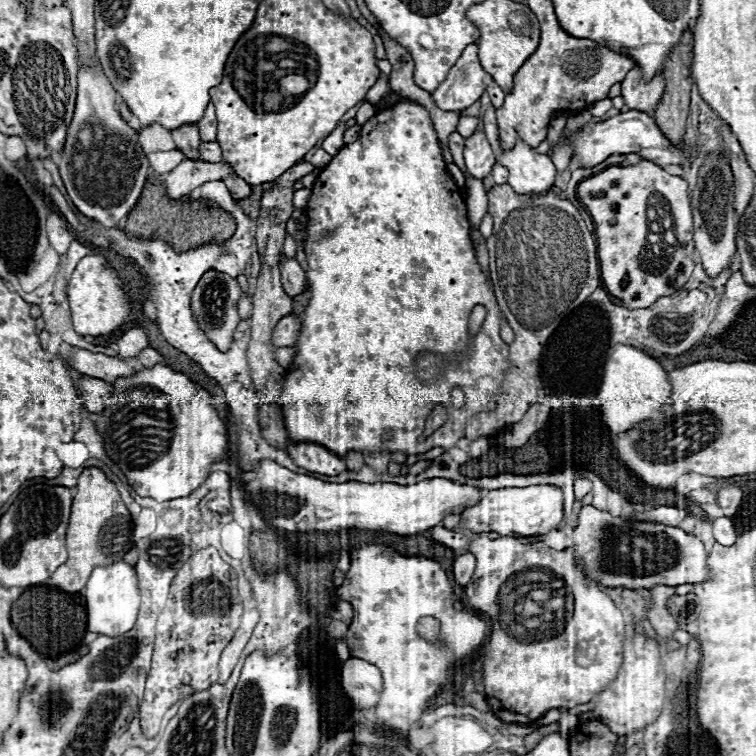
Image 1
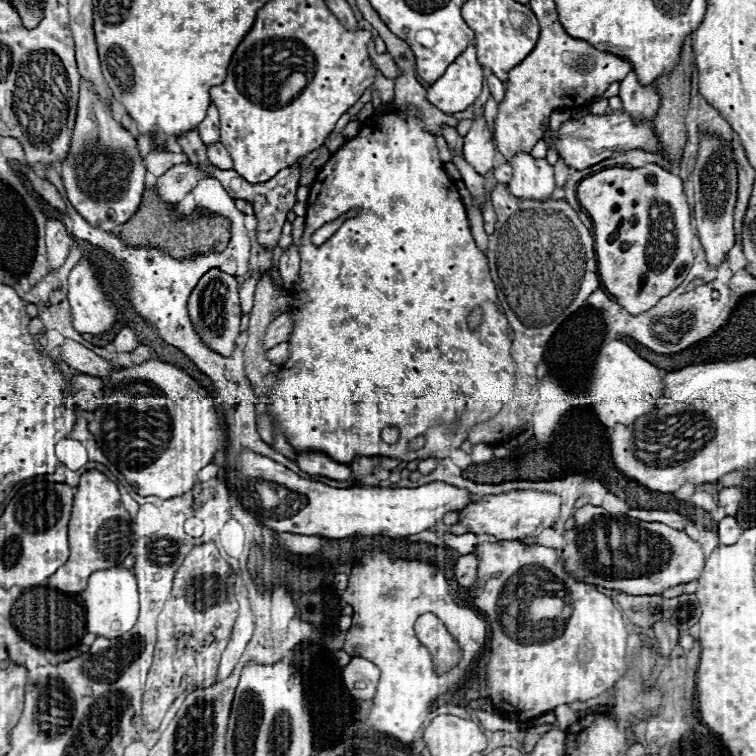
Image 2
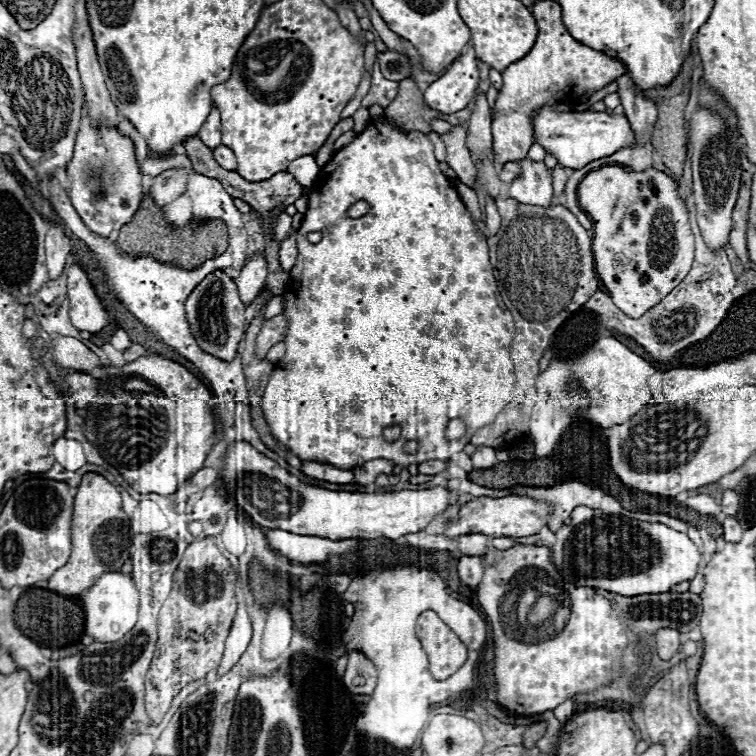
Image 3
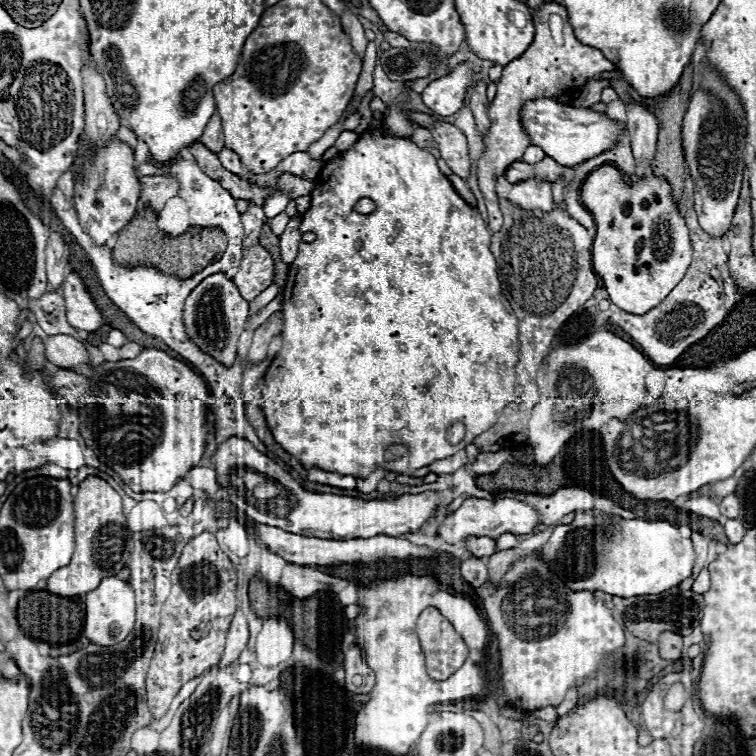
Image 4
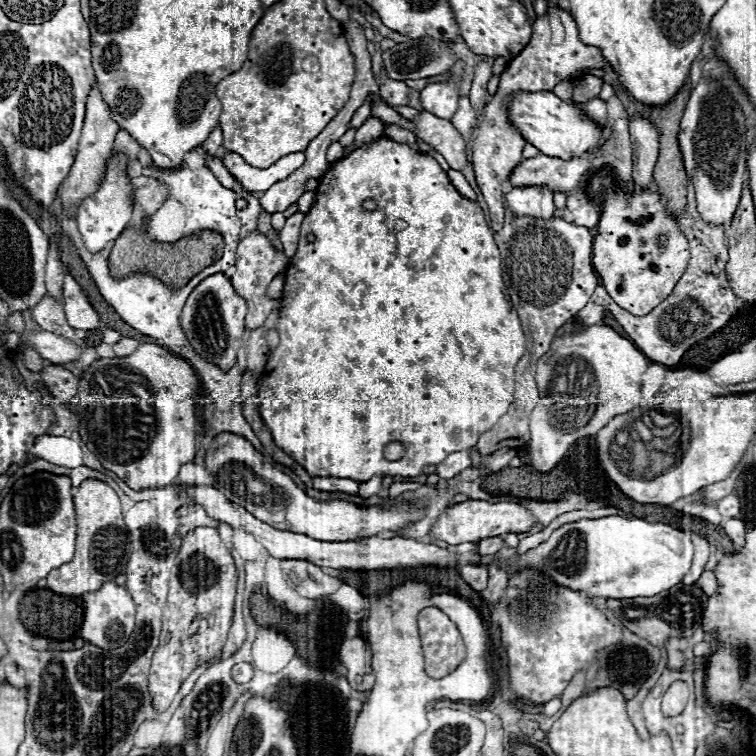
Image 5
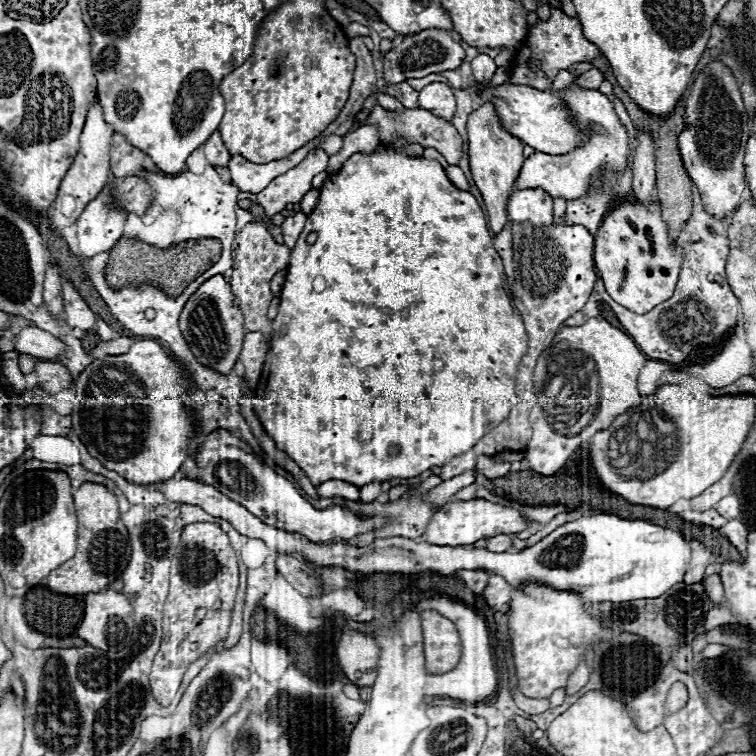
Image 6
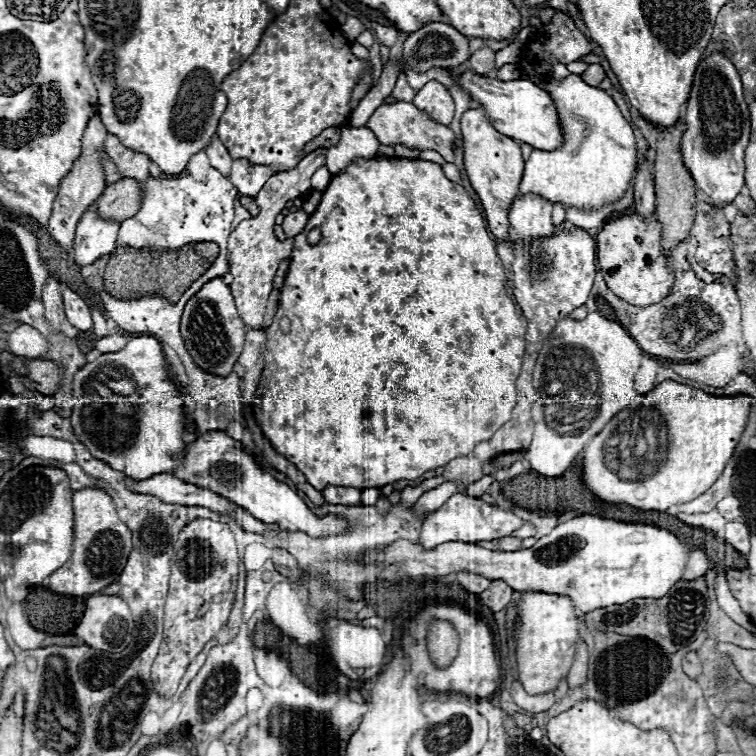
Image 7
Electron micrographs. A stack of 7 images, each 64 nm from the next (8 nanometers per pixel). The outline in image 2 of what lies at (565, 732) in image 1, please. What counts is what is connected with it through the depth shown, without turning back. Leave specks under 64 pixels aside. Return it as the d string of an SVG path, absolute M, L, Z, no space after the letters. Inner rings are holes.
M568 704L558 706L554 712L556 712L556 718L558 718L558 726L560 726L562 730L566 730L568 726L572 726L572 724L578 720L578 716L570 710L570 706L568 706Z

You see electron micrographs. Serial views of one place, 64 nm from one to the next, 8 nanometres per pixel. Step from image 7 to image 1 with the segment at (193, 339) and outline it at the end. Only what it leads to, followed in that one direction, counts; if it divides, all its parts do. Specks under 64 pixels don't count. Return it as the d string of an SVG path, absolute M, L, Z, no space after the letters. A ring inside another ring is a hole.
M208 270L202 280L198 282L194 294L192 294L192 310L194 316L200 324L200 328L206 332L206 336L220 348L220 350L228 350L230 342L232 342L232 334L240 322L238 316L238 300L240 300L240 286L236 282L236 278L218 272L218 270Z

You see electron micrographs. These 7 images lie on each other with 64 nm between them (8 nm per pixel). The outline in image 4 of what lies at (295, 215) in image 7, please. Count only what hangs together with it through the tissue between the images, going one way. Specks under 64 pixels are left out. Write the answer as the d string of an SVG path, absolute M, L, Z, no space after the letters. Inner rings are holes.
M292 216L292 220L288 222L284 234L280 236L280 256L282 256L284 264L292 264L292 260L298 254L298 242L300 242L298 226L300 226L300 218Z

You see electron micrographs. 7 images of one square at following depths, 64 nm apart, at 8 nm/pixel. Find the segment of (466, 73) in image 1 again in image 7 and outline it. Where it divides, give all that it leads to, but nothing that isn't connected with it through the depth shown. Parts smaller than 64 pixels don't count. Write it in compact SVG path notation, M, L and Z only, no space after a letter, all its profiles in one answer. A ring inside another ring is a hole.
M428 82L424 88L420 88L414 98L414 106L430 114L430 118L434 118L440 124L448 126L452 122L454 100L446 86L442 86L440 82Z

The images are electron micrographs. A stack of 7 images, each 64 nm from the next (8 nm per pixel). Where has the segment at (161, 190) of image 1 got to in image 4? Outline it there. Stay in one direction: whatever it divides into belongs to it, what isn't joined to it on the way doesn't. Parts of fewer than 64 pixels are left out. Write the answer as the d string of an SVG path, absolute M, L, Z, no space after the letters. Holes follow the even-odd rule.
M148 206L142 208L134 216L134 220L122 228L120 238L118 238L116 246L114 246L114 260L120 262L120 264L152 264L152 266L156 266L164 274L176 274L180 278L188 278L194 272L200 272L210 262L218 260L222 256L224 248L226 248L226 236L224 236L224 232L220 228L198 228L198 226L190 226L184 234L180 234L176 238L170 238L170 236L168 238L160 238L164 234L160 234L160 230L156 226L156 220L158 220L158 214L152 208L148 208Z

